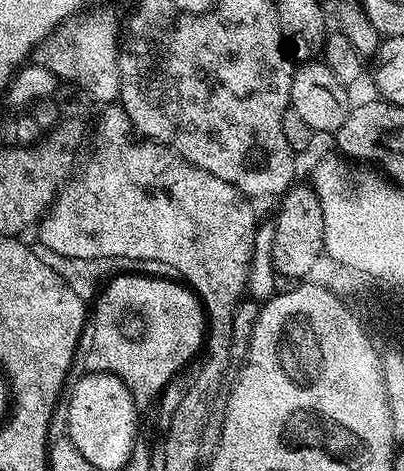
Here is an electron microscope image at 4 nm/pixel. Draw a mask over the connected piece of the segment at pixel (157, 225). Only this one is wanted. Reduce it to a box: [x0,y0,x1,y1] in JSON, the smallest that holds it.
[38,111,258,335]

